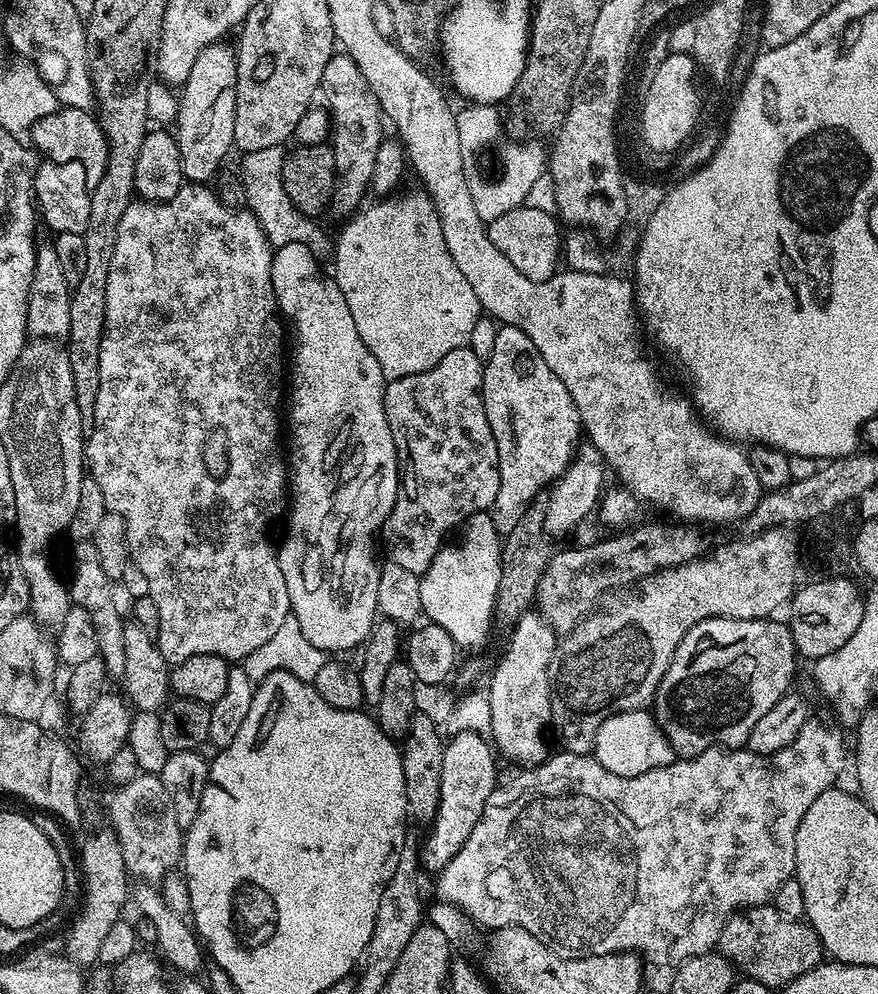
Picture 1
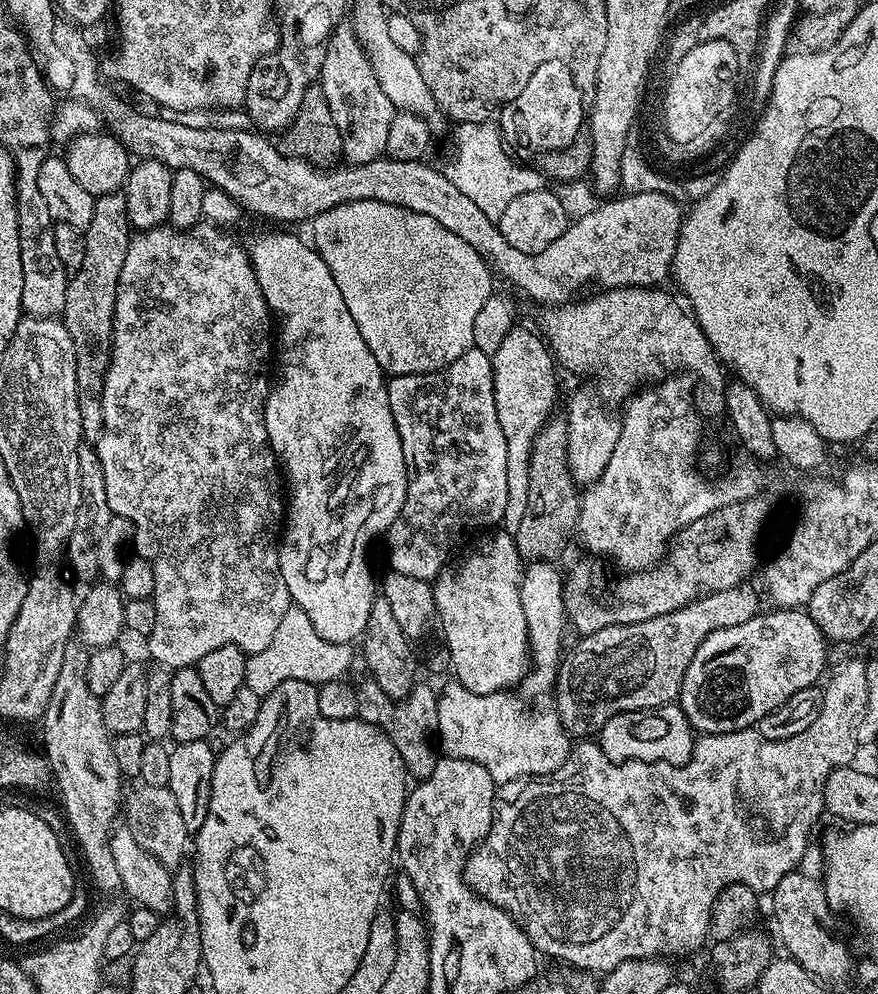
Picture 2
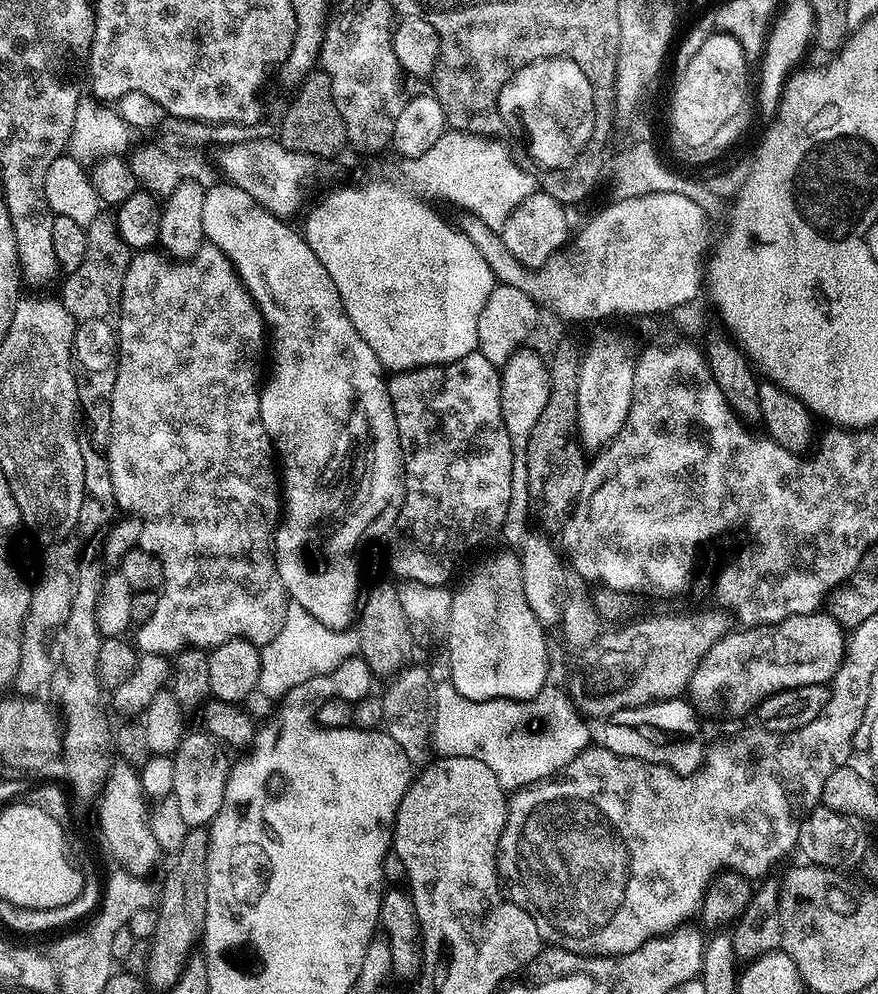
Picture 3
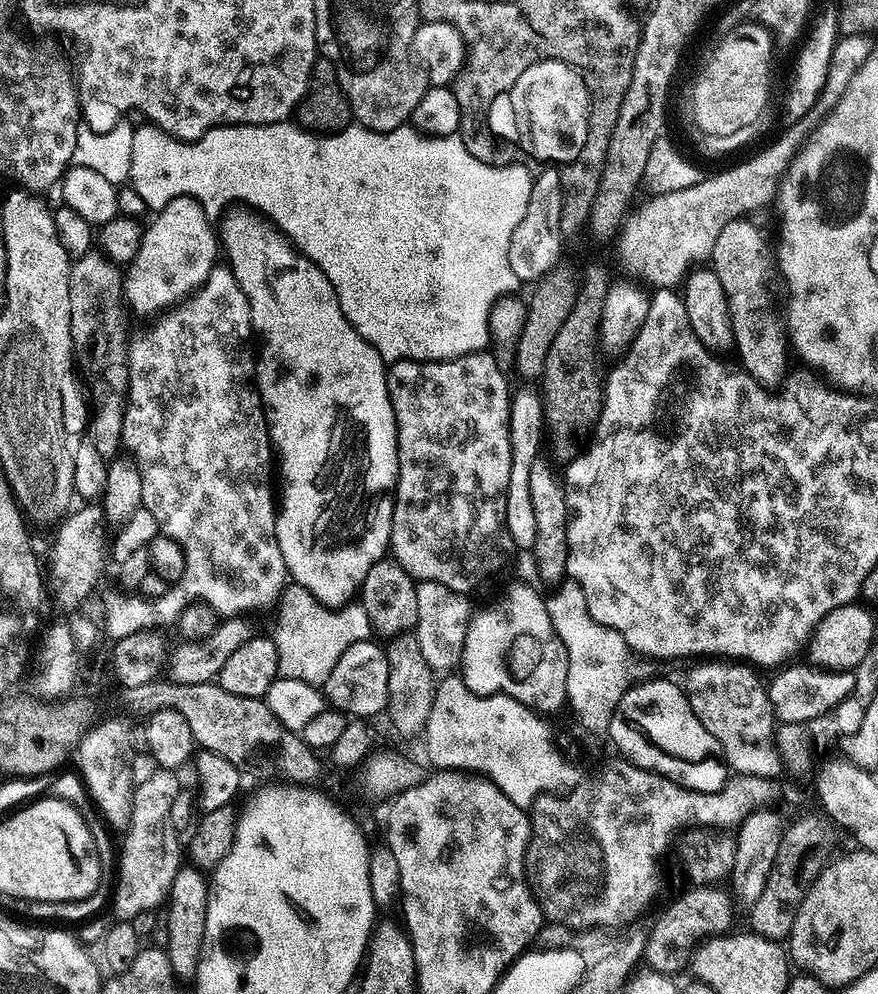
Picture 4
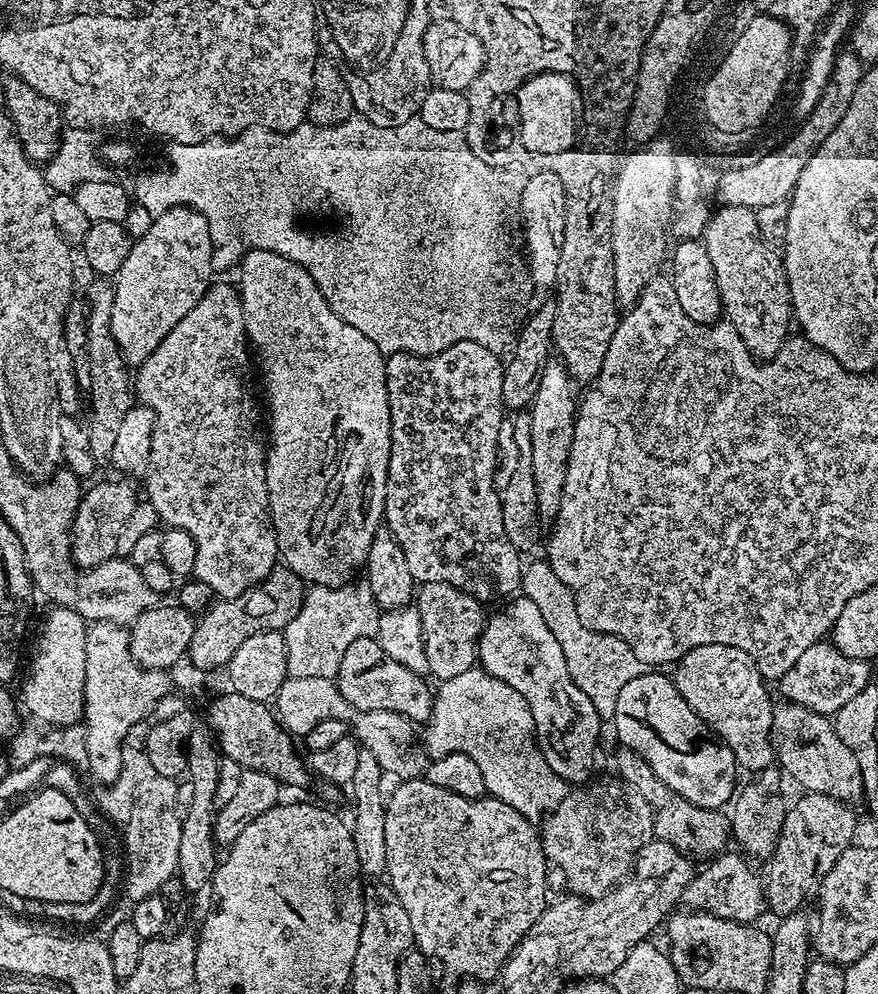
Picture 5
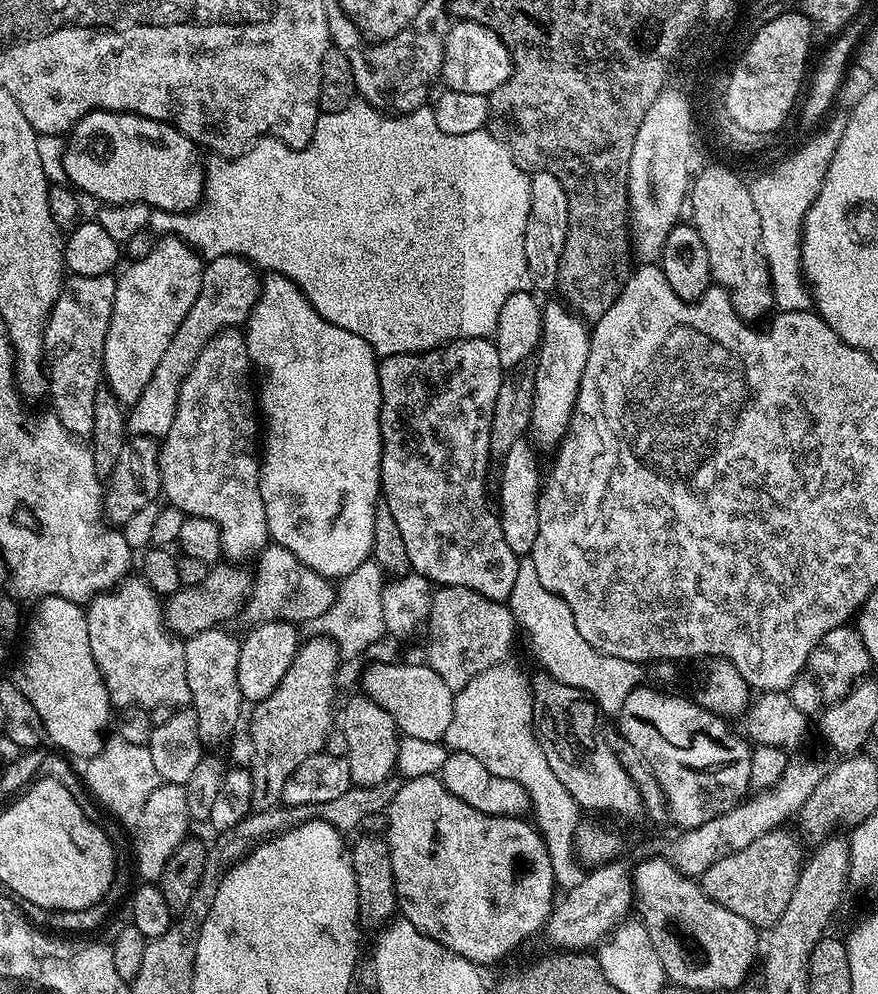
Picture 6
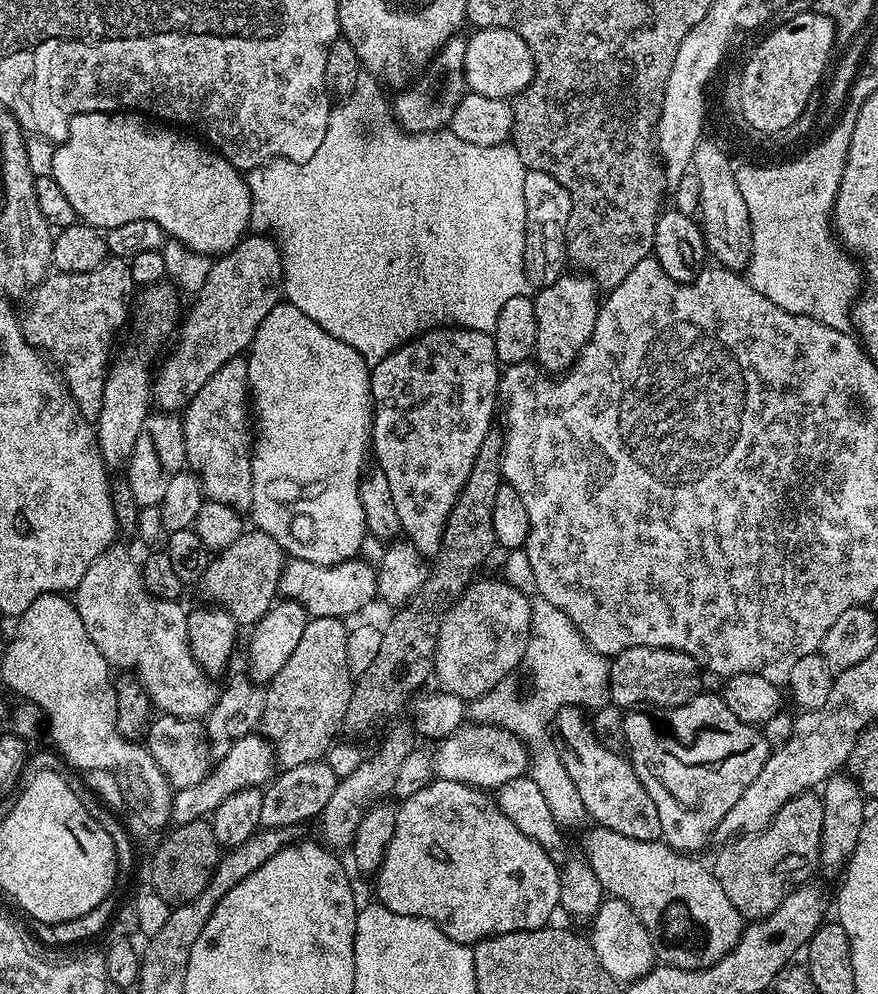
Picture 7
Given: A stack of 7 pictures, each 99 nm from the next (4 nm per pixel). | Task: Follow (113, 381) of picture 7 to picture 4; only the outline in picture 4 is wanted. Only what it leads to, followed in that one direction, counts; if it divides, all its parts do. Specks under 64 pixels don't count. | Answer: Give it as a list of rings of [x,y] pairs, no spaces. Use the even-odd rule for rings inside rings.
[[[179,196],[178,198],[174,198],[165,208],[159,209],[153,216],[156,217],[154,217],[152,221],[147,221],[144,237],[142,238],[142,246],[138,248],[138,254],[132,259],[132,263],[127,265],[126,279],[124,281],[124,298],[127,307],[131,309],[131,311],[133,308],[136,312],[152,312],[151,314],[156,314],[161,310],[167,310],[179,304],[181,300],[191,296],[192,293],[204,283],[204,280],[210,274],[210,270],[217,267],[218,260],[216,260],[216,252],[218,256],[218,236],[214,231],[213,221],[210,219],[208,213],[205,212],[204,207],[202,207],[193,196]]]

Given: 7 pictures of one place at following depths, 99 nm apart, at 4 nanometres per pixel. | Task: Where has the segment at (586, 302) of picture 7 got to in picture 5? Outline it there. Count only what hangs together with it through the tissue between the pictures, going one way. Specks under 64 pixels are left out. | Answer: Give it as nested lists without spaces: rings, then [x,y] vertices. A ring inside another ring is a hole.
[[[550,360],[539,378],[538,392],[530,405],[531,470],[537,487],[538,514],[542,522],[555,521],[561,512],[562,494],[565,493],[569,452],[573,446],[573,432],[578,402],[574,398],[574,382],[558,360]]]

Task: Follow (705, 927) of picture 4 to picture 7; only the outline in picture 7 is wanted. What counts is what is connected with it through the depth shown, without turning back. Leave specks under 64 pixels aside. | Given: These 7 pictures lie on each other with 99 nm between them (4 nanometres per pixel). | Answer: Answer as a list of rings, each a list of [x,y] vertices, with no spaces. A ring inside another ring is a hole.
[[[809,790],[786,802],[771,824],[761,832],[734,840],[719,849],[714,871],[722,890],[726,890],[726,898],[734,902],[741,916],[749,921],[765,919],[793,886],[805,883],[811,877],[808,875],[817,871],[823,813],[823,799]]]

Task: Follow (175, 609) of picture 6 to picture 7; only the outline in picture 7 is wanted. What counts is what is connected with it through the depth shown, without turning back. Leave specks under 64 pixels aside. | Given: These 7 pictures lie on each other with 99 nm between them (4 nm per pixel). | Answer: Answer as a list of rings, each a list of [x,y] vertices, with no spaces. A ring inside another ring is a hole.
[[[245,530],[226,550],[215,553],[206,566],[206,574],[199,587],[209,596],[209,601],[225,608],[237,625],[253,626],[278,600],[280,579],[284,573],[286,553],[270,538],[270,534],[259,530]]]

